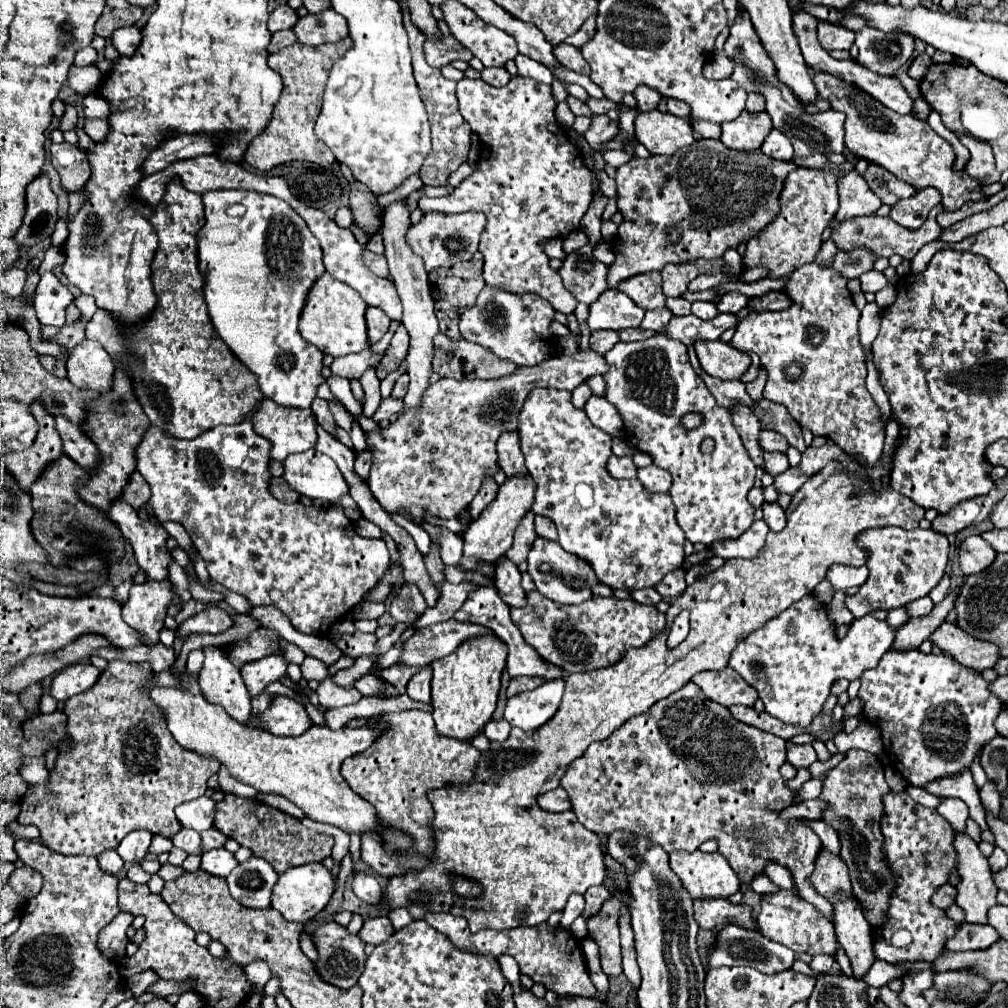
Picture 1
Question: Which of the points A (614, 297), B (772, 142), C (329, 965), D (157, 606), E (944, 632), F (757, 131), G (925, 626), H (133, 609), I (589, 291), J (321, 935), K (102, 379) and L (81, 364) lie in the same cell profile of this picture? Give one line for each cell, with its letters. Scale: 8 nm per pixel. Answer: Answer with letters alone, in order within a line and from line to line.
A
B
C J
D H
E
F
G
I
K L

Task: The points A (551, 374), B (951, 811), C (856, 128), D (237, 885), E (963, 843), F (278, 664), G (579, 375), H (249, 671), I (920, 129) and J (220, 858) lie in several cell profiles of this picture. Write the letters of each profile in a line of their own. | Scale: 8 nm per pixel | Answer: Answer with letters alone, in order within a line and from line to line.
A G
B
C I
D
E
F H
J

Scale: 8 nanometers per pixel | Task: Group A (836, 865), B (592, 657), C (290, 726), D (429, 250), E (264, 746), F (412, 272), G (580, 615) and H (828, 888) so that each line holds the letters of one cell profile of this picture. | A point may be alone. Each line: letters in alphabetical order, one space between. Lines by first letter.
A H
B G
C
D
E
F

